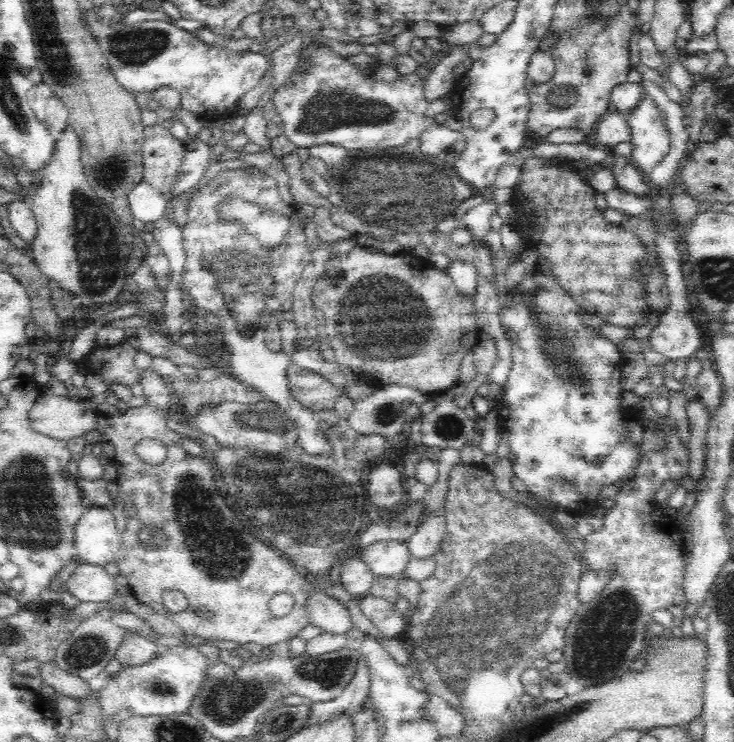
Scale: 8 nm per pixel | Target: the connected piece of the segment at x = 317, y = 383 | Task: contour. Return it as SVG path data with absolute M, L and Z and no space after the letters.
M294 363L286 368L289 389L298 402L318 414L323 410L330 410L342 394L324 378L314 371L301 369Z

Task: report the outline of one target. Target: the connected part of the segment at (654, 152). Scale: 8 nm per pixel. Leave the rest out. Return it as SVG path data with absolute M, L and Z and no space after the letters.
M644 93L644 98L626 114L623 114L630 127L632 154L631 164L645 176L669 154L670 133L666 129L665 114L654 100Z

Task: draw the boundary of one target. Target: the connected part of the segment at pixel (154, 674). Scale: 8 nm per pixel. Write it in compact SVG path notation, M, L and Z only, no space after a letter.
M172 646L166 648L148 662L138 666L126 665L117 675L106 677L106 684L97 692L99 705L102 707L105 718L112 718L126 709L138 716L170 716L170 714L184 714L188 712L196 695L200 692L206 678L209 662L197 646Z

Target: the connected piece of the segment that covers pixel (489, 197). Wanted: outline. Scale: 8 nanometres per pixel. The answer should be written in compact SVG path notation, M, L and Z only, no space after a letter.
M494 187L486 188L480 192L484 198L484 202L470 209L462 216L460 224L470 231L472 239L483 241L484 237L490 230L490 216L496 214L496 210L500 204L493 202Z

